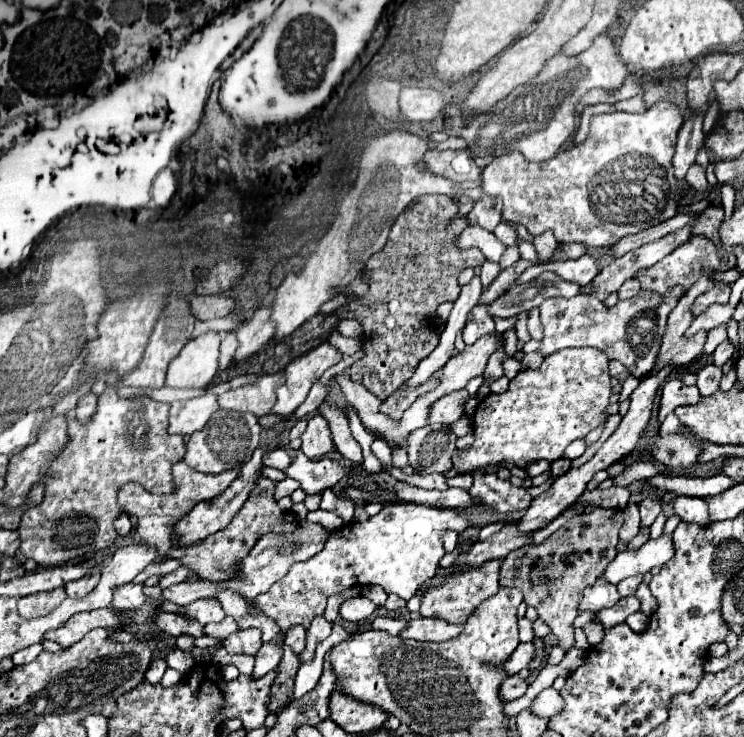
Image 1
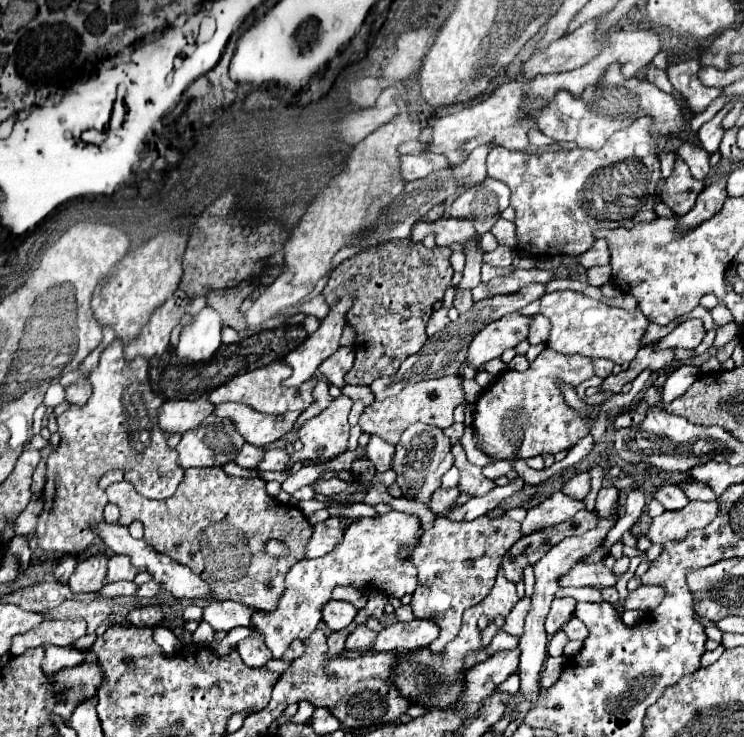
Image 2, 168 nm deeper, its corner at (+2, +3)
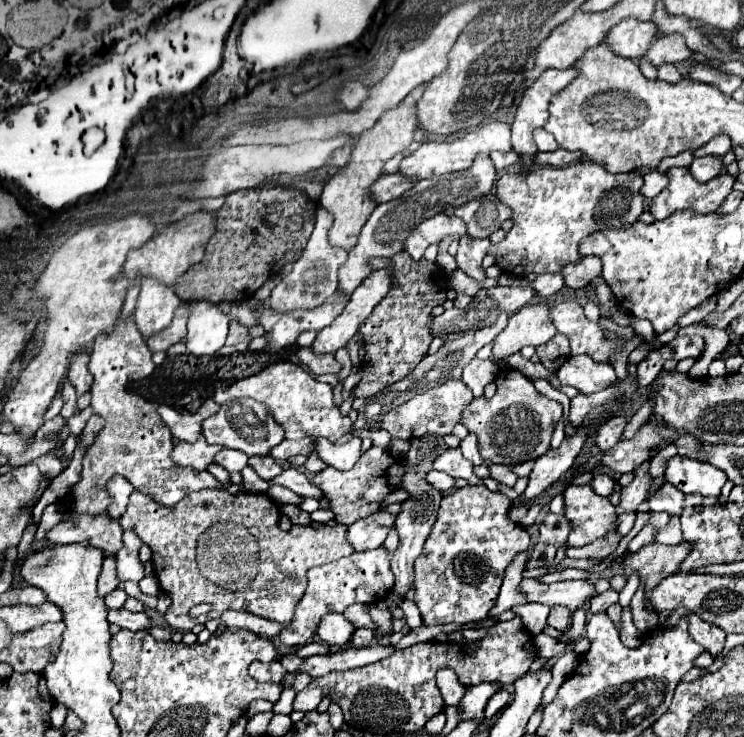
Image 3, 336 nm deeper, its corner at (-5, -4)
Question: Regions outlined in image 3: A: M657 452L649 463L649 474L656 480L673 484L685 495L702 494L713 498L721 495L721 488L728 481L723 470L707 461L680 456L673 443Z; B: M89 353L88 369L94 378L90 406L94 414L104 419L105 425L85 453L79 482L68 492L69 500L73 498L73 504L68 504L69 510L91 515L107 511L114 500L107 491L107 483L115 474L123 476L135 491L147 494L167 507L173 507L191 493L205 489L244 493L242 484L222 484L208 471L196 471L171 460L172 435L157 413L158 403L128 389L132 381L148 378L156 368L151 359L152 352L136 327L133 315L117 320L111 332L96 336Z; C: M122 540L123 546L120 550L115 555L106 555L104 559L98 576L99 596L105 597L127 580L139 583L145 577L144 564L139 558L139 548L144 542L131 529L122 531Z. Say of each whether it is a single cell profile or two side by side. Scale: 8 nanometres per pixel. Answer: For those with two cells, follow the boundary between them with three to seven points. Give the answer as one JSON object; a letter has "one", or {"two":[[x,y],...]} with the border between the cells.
{"A":{"two":[[678,455],[675,454],[666,463],[661,479]]},"B":"one","C":{"two":[[114,555],[116,578],[121,583]]}}

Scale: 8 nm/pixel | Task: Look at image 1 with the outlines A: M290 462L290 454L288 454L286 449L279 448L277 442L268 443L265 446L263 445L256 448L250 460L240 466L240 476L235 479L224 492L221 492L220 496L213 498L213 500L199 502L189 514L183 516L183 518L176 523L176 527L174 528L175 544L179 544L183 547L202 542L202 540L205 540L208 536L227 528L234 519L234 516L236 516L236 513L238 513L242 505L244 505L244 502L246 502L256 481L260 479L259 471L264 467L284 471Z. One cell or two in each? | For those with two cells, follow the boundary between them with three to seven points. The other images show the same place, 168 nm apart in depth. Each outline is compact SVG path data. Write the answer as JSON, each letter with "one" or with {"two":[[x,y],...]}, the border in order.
{"A":{"two":[[277,447],[270,449],[262,457],[262,463],[265,466]]}}

